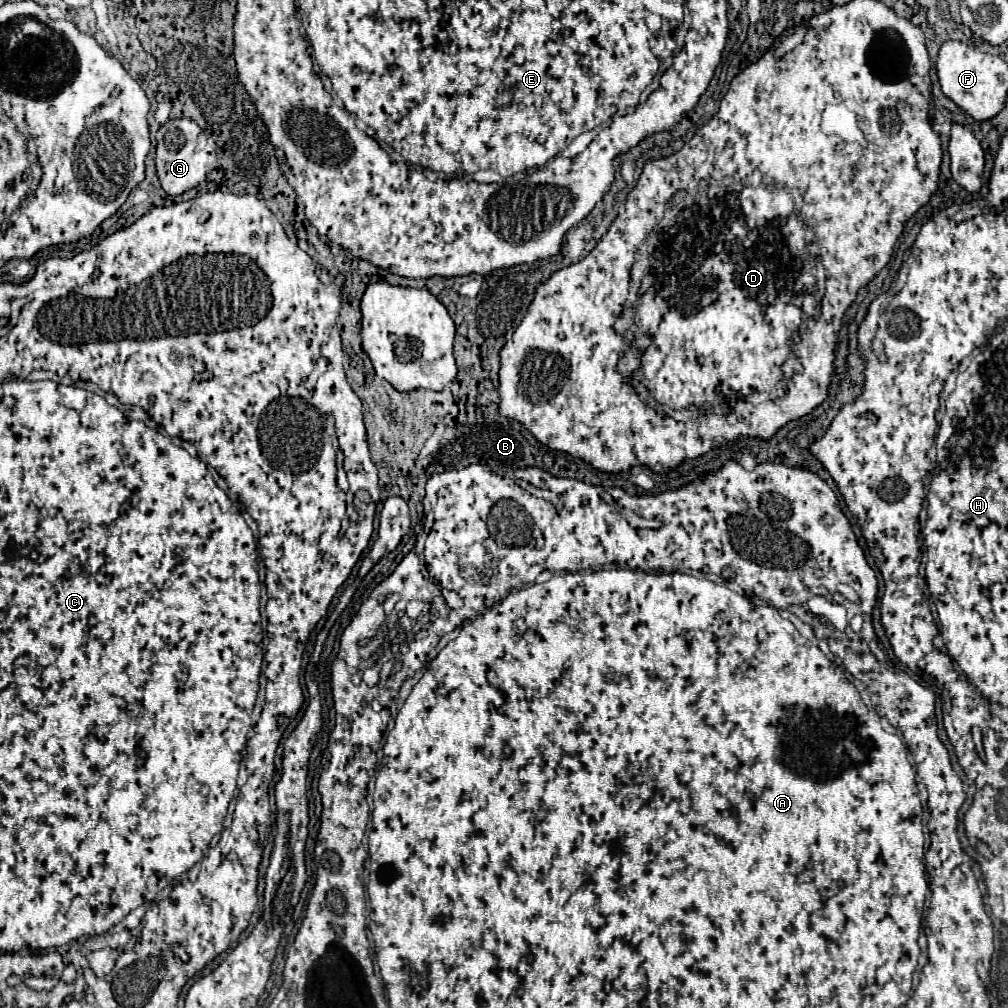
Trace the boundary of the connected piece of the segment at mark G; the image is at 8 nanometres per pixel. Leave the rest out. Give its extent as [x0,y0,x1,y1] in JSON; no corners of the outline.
[156,119,216,195]

